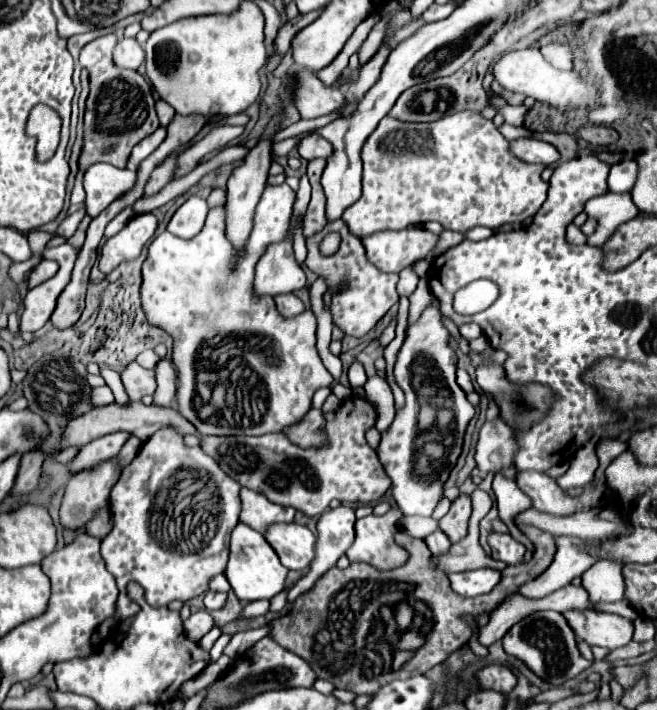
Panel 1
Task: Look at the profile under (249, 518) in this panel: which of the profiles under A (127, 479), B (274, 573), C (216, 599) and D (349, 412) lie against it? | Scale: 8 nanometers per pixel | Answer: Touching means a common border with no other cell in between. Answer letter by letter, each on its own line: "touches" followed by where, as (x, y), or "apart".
A: touches (240, 504)
B: touches (250, 526)
C: apart
D: touches (268, 498)

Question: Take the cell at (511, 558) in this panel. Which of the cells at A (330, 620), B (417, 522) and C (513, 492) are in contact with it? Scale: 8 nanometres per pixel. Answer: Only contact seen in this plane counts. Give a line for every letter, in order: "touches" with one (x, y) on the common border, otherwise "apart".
A: touches (513, 565)
B: apart
C: touches (518, 540)

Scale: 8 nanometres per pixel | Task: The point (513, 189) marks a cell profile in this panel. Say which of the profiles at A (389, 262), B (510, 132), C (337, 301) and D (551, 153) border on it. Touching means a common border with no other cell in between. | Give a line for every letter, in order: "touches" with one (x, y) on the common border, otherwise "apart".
A: touches (392, 229)
B: touches (503, 135)
C: touches (349, 229)
D: touches (521, 159)

